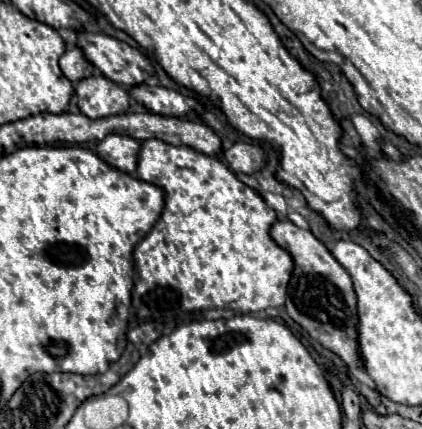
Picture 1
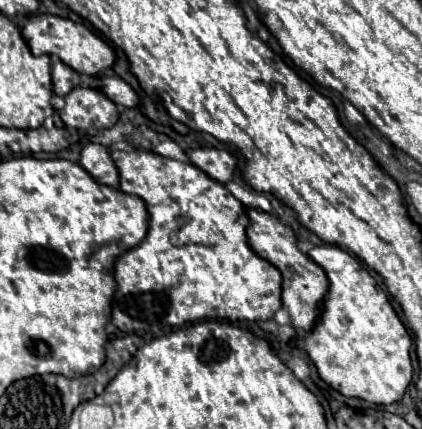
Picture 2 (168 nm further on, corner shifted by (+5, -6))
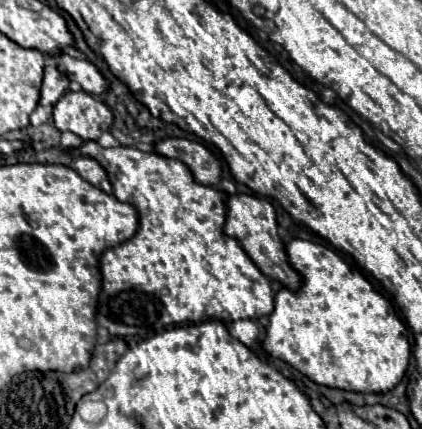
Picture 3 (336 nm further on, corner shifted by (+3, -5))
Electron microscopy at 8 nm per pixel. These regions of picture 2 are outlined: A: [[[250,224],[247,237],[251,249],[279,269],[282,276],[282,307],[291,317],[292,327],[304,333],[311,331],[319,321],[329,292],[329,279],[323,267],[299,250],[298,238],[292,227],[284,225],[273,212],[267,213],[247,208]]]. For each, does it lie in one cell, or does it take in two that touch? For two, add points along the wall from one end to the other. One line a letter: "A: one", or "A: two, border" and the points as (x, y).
A: one

